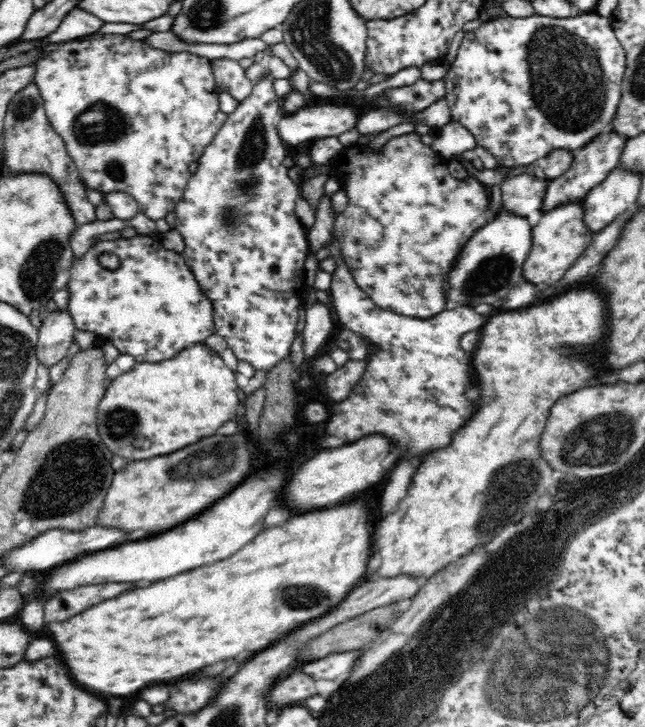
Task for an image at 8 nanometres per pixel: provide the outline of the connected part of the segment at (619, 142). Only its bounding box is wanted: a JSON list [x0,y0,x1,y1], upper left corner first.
[542,129,629,214]

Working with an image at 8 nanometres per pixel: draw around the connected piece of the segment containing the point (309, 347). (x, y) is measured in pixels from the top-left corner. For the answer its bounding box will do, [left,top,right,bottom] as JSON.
[303,301,334,361]

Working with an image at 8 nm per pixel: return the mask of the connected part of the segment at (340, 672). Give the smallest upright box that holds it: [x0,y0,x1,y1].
[298,650,361,680]

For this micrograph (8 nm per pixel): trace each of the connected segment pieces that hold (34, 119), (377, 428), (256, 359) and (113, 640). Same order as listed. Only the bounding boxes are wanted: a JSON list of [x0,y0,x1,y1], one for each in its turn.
[[2,82,97,224],[325,237,486,465],[175,76,309,371],[45,500,372,699]]

